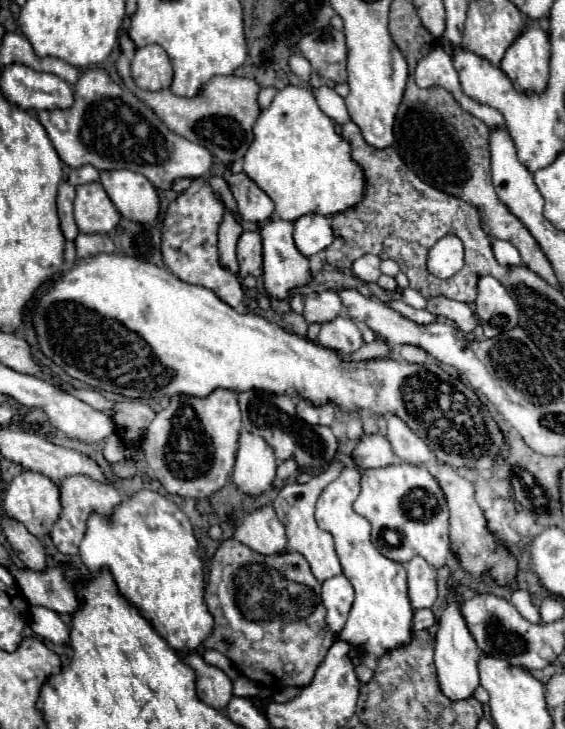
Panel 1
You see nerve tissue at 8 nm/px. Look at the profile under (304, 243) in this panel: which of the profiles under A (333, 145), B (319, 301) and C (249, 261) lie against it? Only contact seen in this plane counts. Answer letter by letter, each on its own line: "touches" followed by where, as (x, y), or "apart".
A: touches (311, 213)
B: apart
C: apart

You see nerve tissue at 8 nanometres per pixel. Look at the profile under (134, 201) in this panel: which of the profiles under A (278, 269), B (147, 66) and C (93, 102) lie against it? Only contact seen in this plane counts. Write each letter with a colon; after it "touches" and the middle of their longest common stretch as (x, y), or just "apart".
A: apart
B: apart
C: touches (133, 171)

